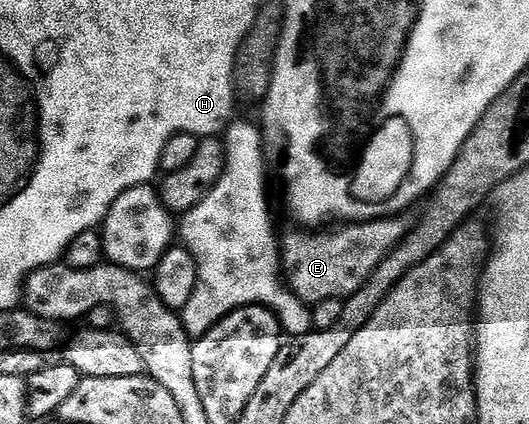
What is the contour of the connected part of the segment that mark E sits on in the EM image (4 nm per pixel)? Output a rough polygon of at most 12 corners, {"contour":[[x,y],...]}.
{"contour":[[405,218],[282,235],[279,268],[310,306],[355,295],[409,235]]}

